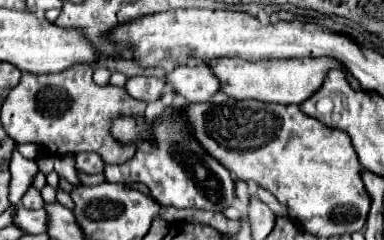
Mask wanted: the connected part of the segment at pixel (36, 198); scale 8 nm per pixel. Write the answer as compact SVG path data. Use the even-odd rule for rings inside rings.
M33 186L25 192L25 196L23 196L21 204L23 204L27 210L37 210L37 208L43 208L43 206L45 206L45 202L43 202L43 198L41 198L39 190L35 190Z

